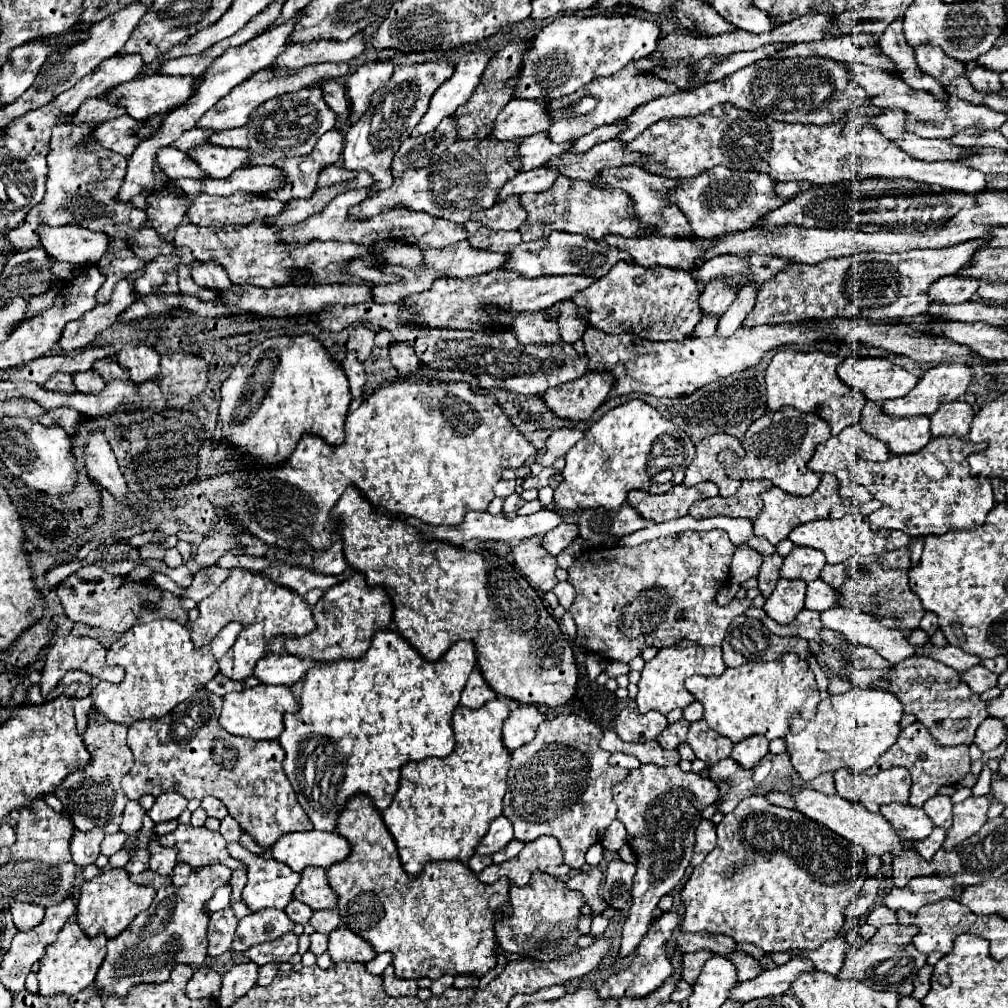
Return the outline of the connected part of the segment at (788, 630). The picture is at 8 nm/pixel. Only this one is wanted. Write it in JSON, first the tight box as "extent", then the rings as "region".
{"extent":[762,611,822,643],"region":[[[800,611],[800,615],[796,615],[796,619],[792,623],[788,623],[788,625],[780,625],[780,623],[772,621],[768,616],[762,619],[762,623],[764,623],[764,627],[768,631],[772,631],[772,635],[780,635],[780,637],[798,635],[798,637],[814,639],[814,641],[822,643],[820,637],[818,637],[818,631],[822,627],[818,611]]]}

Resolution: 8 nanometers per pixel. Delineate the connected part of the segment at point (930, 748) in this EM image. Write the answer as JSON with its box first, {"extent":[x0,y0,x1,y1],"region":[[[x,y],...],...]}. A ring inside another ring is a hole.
{"extent":[866,721,970,807],"region":[[[916,721],[900,731],[900,739],[892,751],[886,751],[876,767],[870,767],[866,773],[876,775],[878,771],[886,771],[890,767],[904,767],[910,771],[912,788],[908,805],[922,807],[930,797],[938,795],[938,791],[946,785],[956,785],[968,771],[970,771],[970,757],[968,757],[968,745],[956,745],[956,747],[942,747],[934,741],[932,733],[924,727],[924,723]]]}

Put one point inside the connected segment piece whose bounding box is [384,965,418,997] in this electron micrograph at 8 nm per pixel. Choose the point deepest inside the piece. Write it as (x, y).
(397, 987)

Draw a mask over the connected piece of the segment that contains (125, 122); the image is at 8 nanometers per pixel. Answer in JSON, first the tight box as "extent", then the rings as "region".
{"extent":[92,115,158,157],"region":[[[122,115],[122,117],[116,117],[112,121],[106,121],[106,123],[100,123],[98,127],[94,127],[92,137],[98,143],[102,143],[102,147],[128,157],[142,141],[154,137],[154,133],[158,131],[158,129],[154,129],[148,137],[142,137],[136,133],[136,129],[140,129],[144,125],[146,125],[146,121],[138,121],[138,119],[132,119],[130,115]]]}

